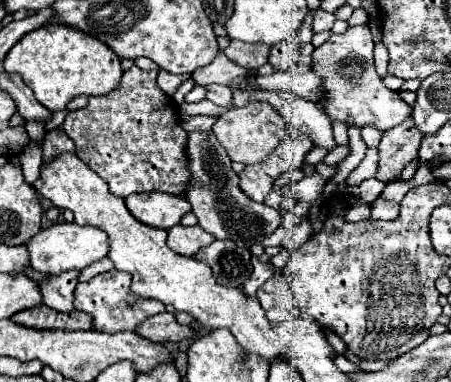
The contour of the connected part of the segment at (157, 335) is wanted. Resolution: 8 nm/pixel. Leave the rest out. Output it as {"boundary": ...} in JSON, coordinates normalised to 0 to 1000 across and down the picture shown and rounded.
{"boundary":[[[355,819],[302,856],[302,872],[337,898],[364,898],[364,893],[408,893],[430,877],[430,861],[417,851],[399,851],[381,819]]]}

